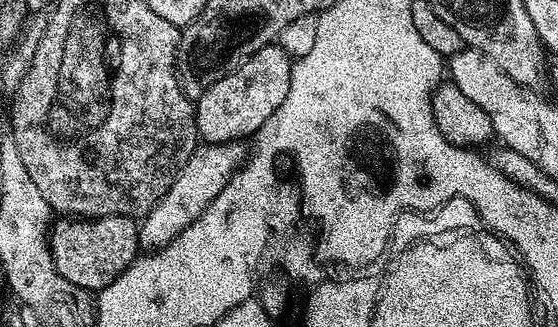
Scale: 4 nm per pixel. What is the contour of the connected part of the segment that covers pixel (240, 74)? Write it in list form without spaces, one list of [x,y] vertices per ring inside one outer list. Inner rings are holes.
[[[270,44],[259,48],[245,59],[223,80],[215,80],[195,99],[197,132],[202,143],[241,142],[245,137],[256,135],[261,126],[283,104],[287,88],[291,86],[294,59],[283,47]]]

